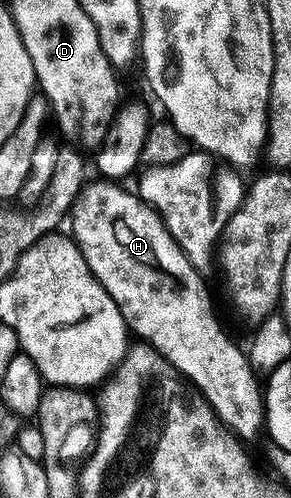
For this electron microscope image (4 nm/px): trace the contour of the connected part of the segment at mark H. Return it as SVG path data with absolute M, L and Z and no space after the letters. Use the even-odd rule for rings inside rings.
M96 179L93 185L92 182L85 184L72 205L70 214L70 233L76 246L82 251L98 283L102 283L110 299L118 303L118 311L122 311L122 319L129 330L135 336L137 333L140 336L137 338L143 344L166 358L177 373L187 380L189 386L204 396L206 403L210 403L210 407L216 412L216 418L229 433L244 443L254 440L262 433L262 426L265 424L264 398L261 382L256 382L257 371L252 368L247 352L243 348L240 350L220 327L212 311L204 281L200 278L203 277L201 270L192 266L156 210L140 200L135 192L127 193L120 185L123 184L113 183L108 179Z

